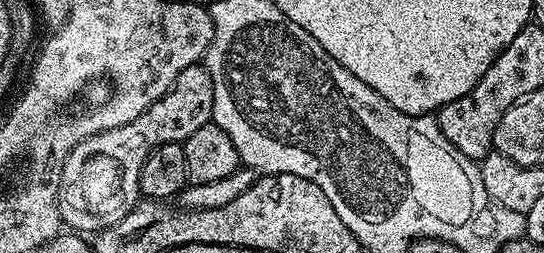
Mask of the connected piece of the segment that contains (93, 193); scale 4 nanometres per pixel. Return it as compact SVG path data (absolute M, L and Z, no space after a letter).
M197 63L181 72L175 85L133 122L90 136L77 145L65 160L59 183L59 213L64 225L79 234L117 226L141 199L139 183L145 158L154 148L188 140L193 130L212 123L214 101L213 78L202 63Z

